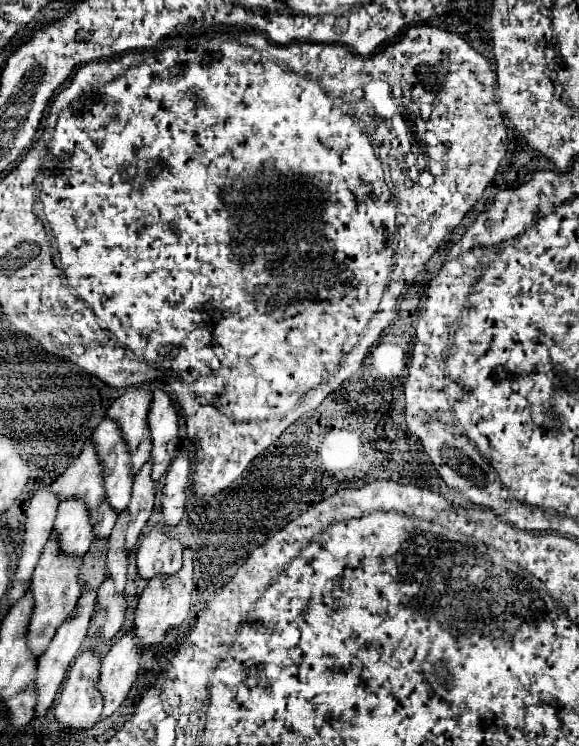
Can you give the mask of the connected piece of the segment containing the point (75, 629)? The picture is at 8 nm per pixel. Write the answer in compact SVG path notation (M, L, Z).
M83 586L81 590L81 596L79 596L79 602L75 606L75 610L71 612L71 616L67 616L67 620L57 628L55 636L51 638L47 650L43 652L43 656L39 658L39 670L37 670L37 706L35 706L35 716L45 716L47 708L53 704L55 696L57 696L57 690L69 670L69 666L73 664L73 660L77 658L77 654L81 652L81 646L85 644L85 638L87 638L87 628L89 628L89 622L91 622L91 616L95 612L95 606L97 606L97 588L91 588L91 586Z

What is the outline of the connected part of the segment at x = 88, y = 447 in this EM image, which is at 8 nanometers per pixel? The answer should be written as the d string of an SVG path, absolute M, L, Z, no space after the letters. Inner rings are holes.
M87 440L81 454L75 456L75 460L69 462L69 466L65 468L65 472L53 482L53 490L63 498L71 498L71 496L77 496L77 498L83 498L91 510L91 520L95 522L95 534L97 536L109 536L113 526L115 526L115 520L117 520L117 514L113 510L113 506L109 504L107 500L107 494L105 494L105 480L103 480L103 464L97 456L97 450L95 450L95 444L93 440Z

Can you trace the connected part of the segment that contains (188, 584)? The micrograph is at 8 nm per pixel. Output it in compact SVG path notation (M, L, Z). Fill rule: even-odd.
M185 548L183 551L183 568L175 576L165 578L153 578L143 594L139 596L137 612L135 612L135 634L143 640L143 648L151 648L163 640L163 634L179 626L179 616L189 616L191 602L193 602L193 590L195 590L195 564L193 564L193 550Z

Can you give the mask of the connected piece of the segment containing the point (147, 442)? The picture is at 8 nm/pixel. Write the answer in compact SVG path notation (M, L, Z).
M135 388L119 396L107 410L107 416L119 422L123 436L127 438L127 446L131 450L131 466L135 472L143 466L143 462L149 460L151 454L153 440L151 430L147 426L151 402L153 394L149 390Z

